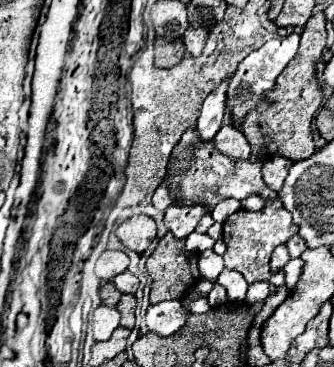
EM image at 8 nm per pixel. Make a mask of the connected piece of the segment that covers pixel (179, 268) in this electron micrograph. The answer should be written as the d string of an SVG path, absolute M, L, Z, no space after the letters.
M166 233L160 239L158 247L146 261L146 271L152 277L150 305L180 297L192 281L200 281L198 255L186 251L184 239L174 239L172 233Z

